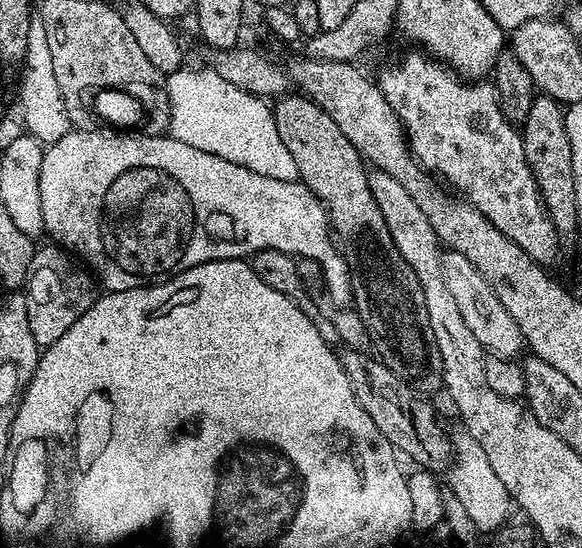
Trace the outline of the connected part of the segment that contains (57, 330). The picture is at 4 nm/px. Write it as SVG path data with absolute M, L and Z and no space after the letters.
M38 246L34 250L29 277L23 288L27 301L27 321L31 321L31 337L35 337L41 349L59 341L59 337L63 337L63 333L67 333L67 329L71 329L71 325L75 325L75 321L79 321L79 317L91 309L95 298L94 276L88 270L80 271L76 267L78 264L60 246L52 246Z

